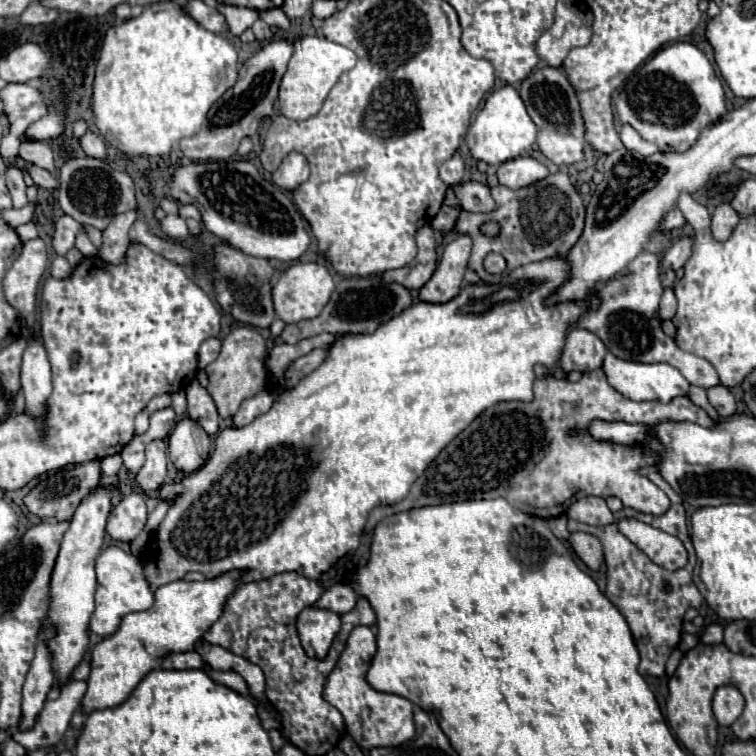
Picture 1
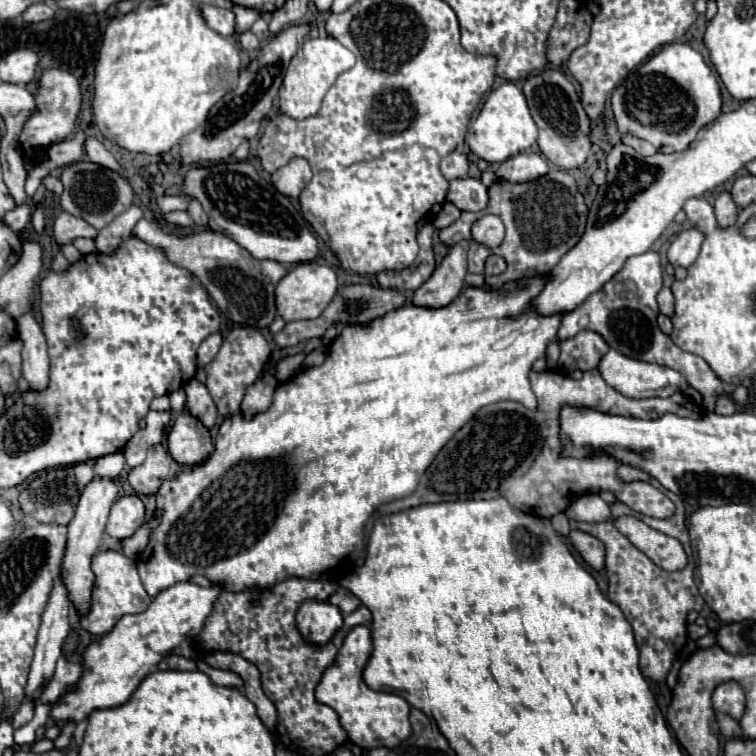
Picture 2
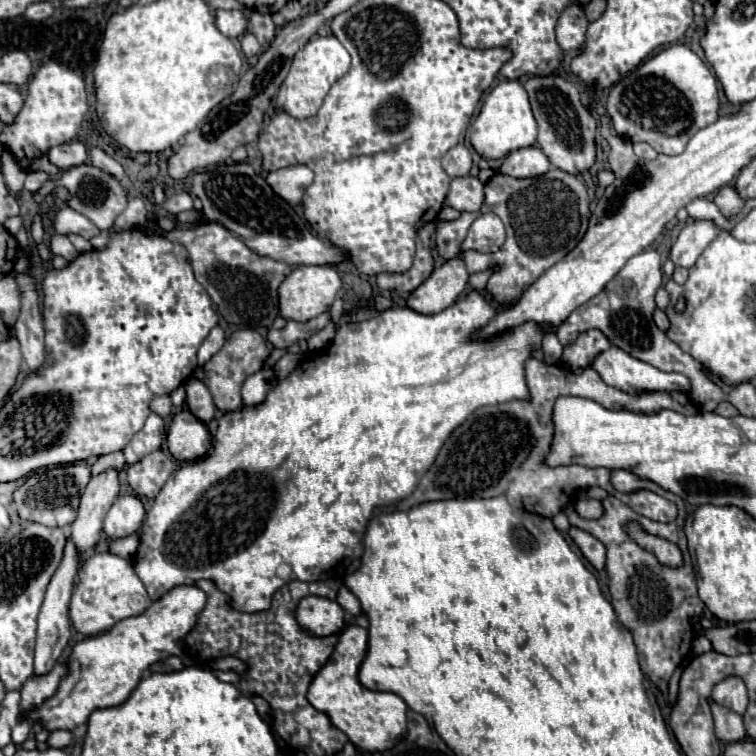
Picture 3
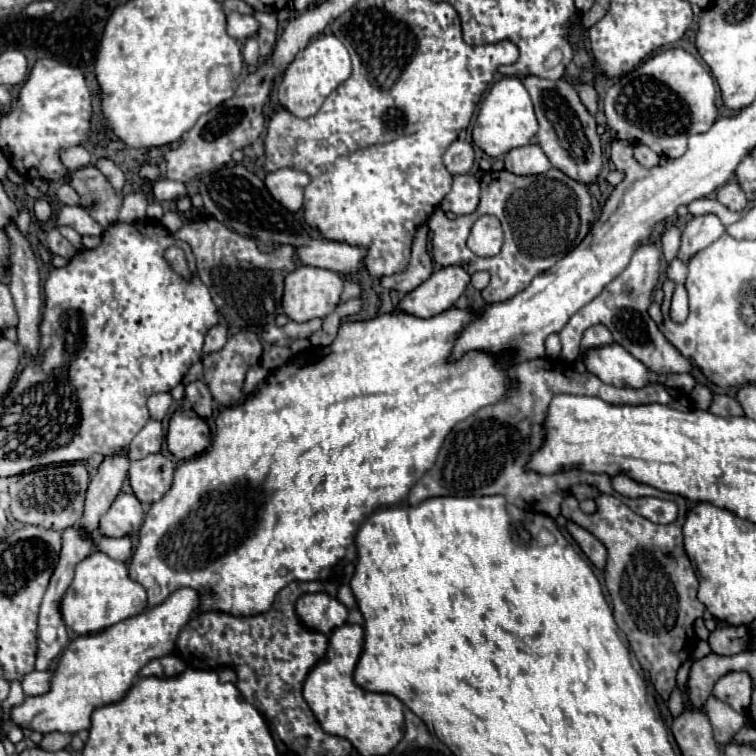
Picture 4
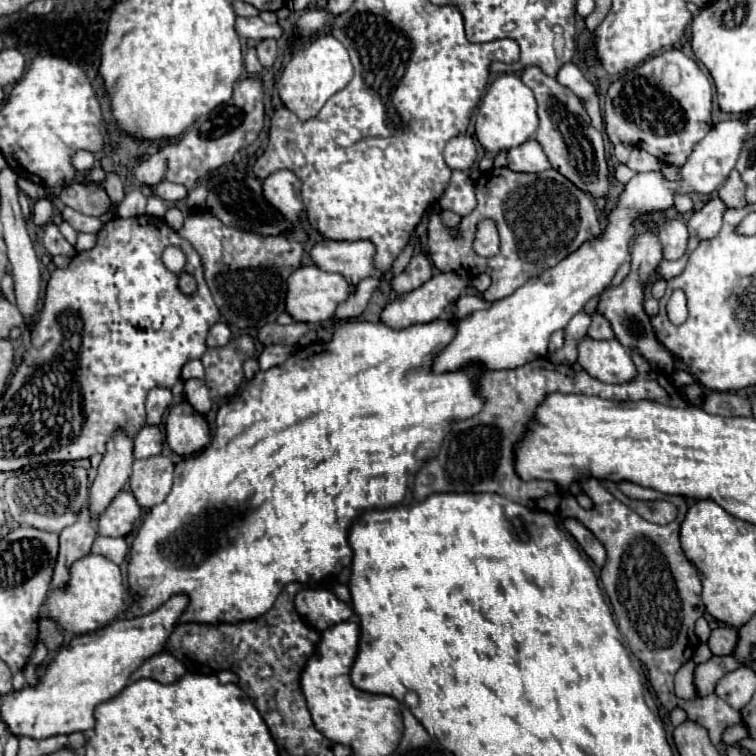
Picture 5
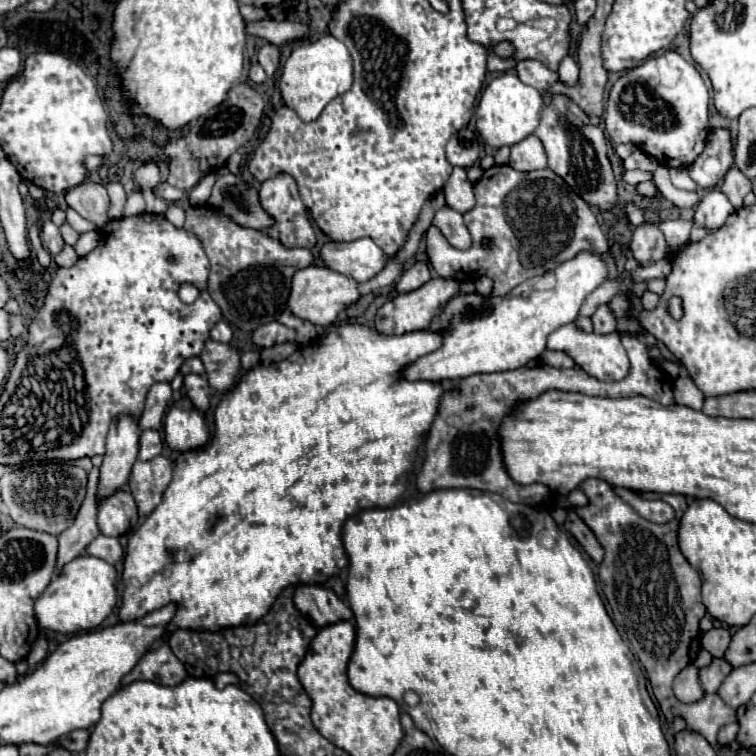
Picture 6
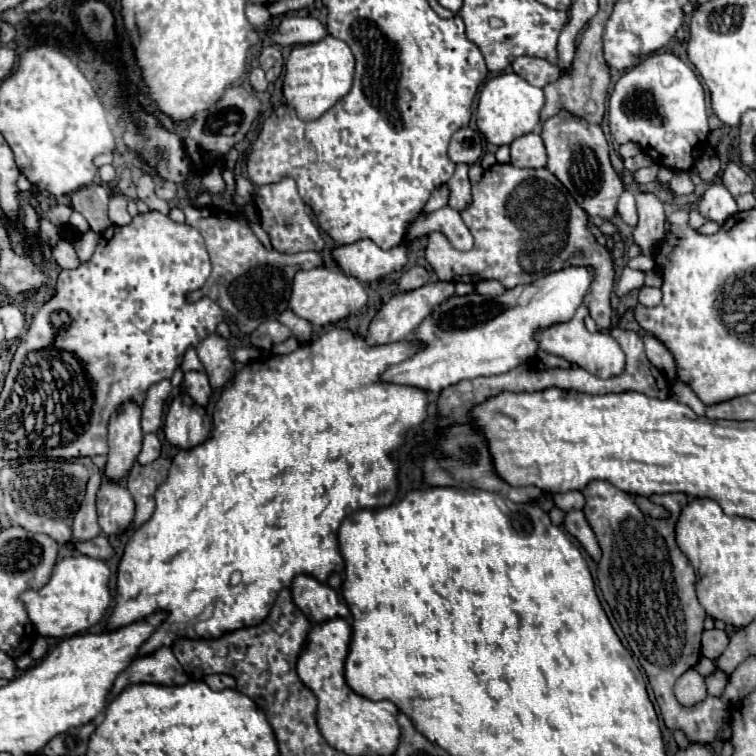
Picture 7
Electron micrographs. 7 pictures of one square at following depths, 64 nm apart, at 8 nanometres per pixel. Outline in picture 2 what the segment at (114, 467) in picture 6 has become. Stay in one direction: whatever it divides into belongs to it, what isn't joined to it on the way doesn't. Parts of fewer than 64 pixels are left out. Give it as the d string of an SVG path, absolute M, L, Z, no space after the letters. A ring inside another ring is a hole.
M110 478L92 480L80 496L80 502L76 506L76 516L68 524L68 540L66 540L66 550L64 550L60 568L64 568L64 588L68 588L68 602L72 604L72 610L78 618L90 612L90 596L92 596L92 586L94 586L94 572L90 564L104 536L104 526L108 520L110 506L116 500L116 494L118 494L118 486L114 480Z

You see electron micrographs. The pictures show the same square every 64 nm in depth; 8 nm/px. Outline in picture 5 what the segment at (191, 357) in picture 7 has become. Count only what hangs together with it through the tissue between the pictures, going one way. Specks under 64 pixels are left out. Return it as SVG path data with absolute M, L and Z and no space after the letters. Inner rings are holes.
M190 360L184 368L182 368L182 380L190 380L190 378L204 378L204 366L200 360Z

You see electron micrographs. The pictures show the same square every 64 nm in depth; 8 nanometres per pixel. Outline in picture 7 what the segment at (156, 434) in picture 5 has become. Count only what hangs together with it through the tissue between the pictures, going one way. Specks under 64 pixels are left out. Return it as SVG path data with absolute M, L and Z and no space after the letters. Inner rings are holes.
M144 434L144 442L142 442L142 452L138 454L138 462L140 464L150 464L160 456L160 440L156 434Z

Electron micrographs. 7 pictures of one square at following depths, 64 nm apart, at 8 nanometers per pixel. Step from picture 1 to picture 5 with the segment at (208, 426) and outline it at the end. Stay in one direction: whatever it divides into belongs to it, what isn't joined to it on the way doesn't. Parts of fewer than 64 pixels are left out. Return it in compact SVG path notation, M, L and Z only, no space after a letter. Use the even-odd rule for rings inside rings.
M188 380L188 382L184 382L184 394L186 394L186 400L196 408L196 412L206 414L212 408L210 390L204 384L204 380Z

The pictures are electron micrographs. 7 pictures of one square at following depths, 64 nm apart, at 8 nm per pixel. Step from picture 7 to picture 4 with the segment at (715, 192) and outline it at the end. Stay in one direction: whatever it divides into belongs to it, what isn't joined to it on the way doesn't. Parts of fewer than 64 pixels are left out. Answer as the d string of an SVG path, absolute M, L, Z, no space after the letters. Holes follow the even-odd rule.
M714 214L692 218L686 224L686 228L682 230L682 242L680 242L680 250L678 250L676 258L682 260L684 264L688 264L688 260L692 260L692 256L696 256L696 252L704 250L708 244L718 240L724 232L726 232L726 228L720 224L720 220Z

